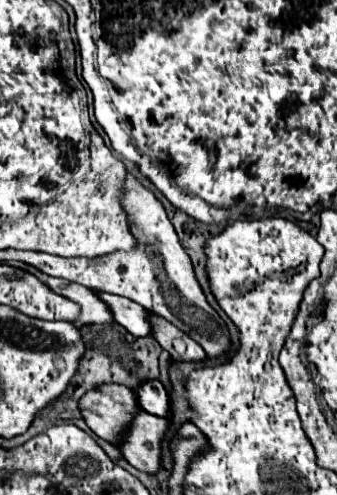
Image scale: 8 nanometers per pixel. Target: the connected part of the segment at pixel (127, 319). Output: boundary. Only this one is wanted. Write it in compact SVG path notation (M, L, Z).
M100 293L100 295L112 307L116 321L122 327L126 327L132 335L138 335L138 337L152 335L152 323L150 323L152 313L148 309L144 309L142 305L126 299L126 297L118 297L118 295L112 295L112 293Z

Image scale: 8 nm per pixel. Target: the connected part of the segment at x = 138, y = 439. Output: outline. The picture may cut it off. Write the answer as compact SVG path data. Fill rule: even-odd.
M140 411L132 421L120 451L126 461L148 475L156 475L162 463L162 441L170 429L170 421Z

